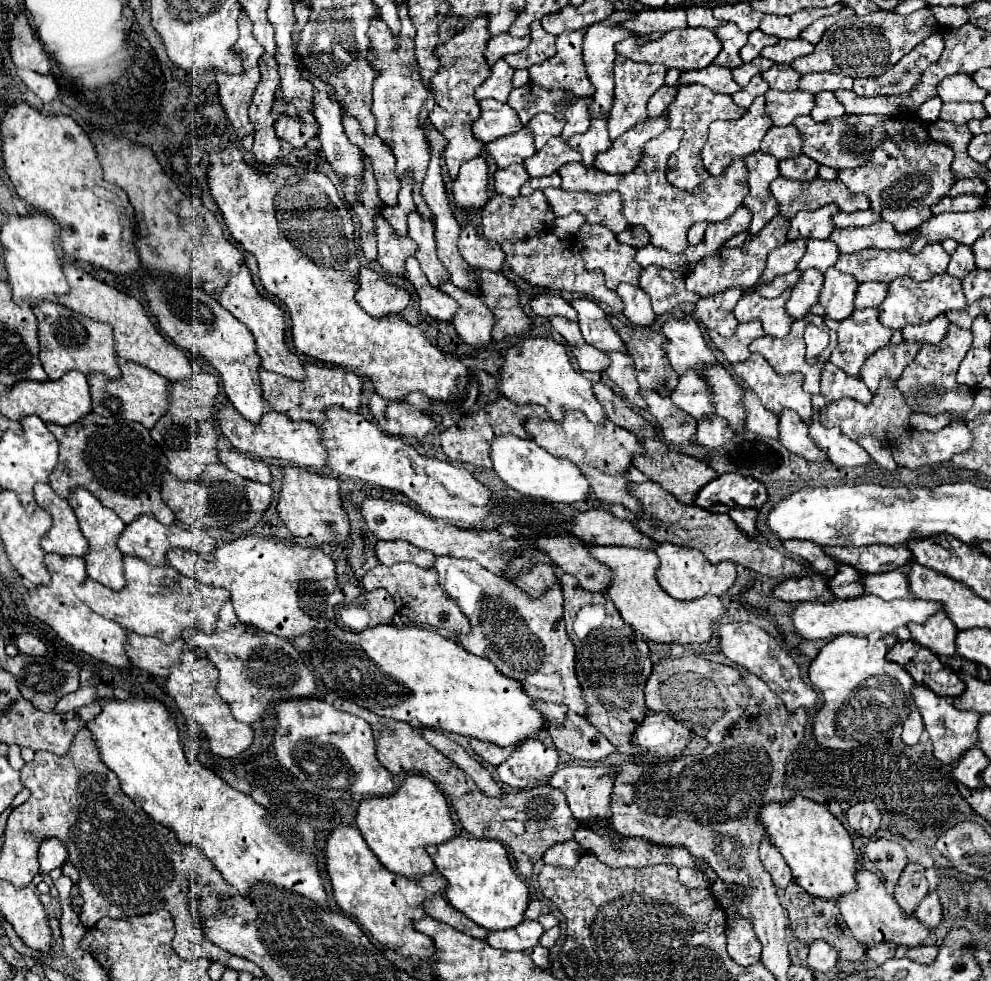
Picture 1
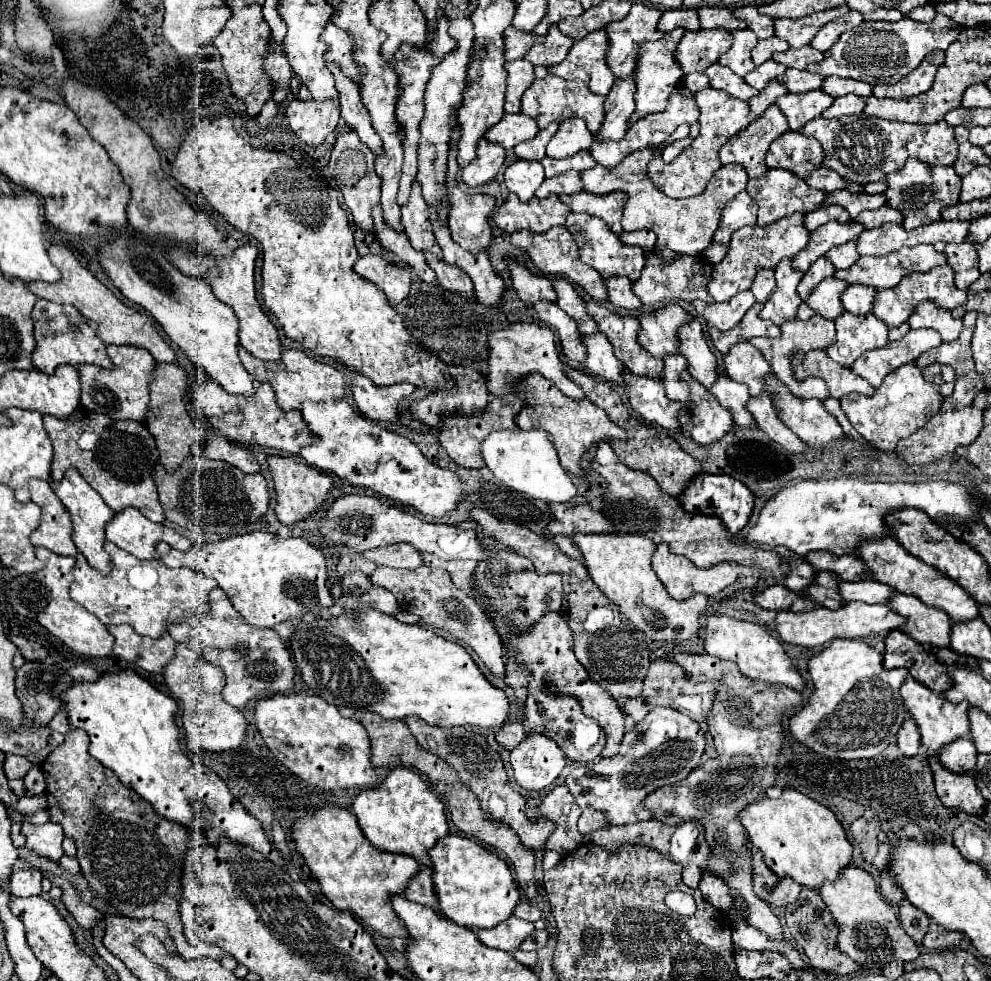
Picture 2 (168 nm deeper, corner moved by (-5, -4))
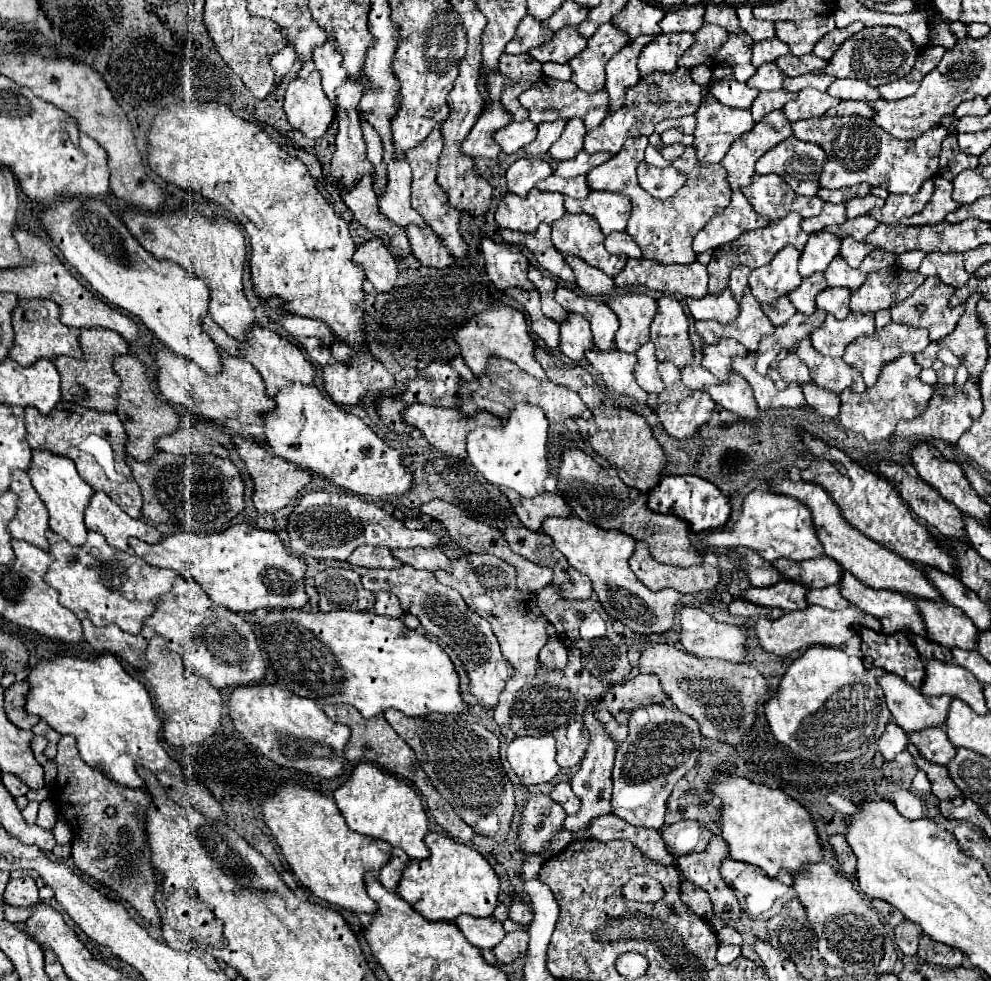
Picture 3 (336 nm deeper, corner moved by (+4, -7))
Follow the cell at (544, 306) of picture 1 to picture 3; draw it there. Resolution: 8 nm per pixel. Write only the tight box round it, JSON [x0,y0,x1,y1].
[482,237,528,291]

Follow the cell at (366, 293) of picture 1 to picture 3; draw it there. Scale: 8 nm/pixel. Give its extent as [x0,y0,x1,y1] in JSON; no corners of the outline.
[354,239,398,293]

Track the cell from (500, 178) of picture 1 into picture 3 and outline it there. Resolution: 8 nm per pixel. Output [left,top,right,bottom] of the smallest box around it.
[506,157,554,197]

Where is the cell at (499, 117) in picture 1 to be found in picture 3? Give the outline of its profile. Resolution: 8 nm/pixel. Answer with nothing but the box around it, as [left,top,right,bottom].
[494,119,536,153]

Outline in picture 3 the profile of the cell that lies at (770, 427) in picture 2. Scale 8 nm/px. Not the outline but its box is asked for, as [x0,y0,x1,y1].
[704,371,758,419]

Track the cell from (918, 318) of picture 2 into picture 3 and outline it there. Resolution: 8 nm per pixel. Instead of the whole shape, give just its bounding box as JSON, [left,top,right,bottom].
[890,275,964,341]

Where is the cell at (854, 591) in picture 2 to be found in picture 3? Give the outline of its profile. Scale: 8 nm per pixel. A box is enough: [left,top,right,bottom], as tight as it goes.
[806,585,850,609]

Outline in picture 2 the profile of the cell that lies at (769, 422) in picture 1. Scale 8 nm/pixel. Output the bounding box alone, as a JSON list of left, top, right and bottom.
[711,374,755,428]

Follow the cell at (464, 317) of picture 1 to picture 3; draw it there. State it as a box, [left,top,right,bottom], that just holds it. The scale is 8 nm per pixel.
[406,225,454,267]

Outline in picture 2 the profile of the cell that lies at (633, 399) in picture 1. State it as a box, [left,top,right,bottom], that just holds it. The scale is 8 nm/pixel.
[583,334,627,388]

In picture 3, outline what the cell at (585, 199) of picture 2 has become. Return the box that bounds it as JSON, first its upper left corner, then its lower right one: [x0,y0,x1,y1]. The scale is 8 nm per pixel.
[566,191,630,235]

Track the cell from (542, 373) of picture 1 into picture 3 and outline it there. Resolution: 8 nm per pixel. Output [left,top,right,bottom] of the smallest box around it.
[456,305,546,379]

